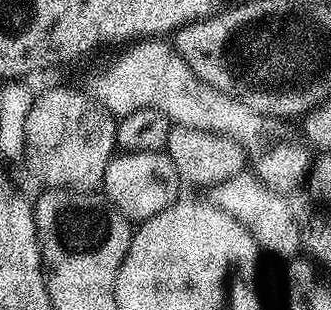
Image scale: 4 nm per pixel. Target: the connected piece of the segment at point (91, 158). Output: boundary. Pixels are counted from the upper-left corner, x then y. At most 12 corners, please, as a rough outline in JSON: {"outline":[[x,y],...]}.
{"outline":[[47,88],[22,163],[47,188],[94,193],[116,117],[86,91]]}

